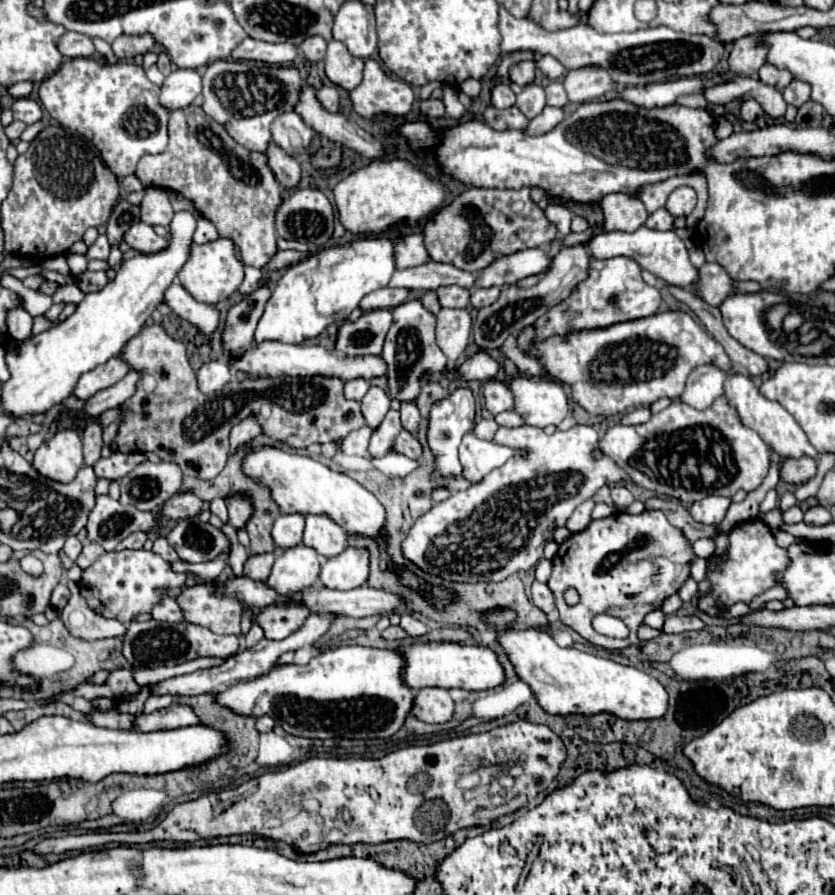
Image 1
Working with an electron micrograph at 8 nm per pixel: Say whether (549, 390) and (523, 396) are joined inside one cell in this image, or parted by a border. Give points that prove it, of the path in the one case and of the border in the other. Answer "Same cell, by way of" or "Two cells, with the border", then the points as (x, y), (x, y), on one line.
Same cell, by way of (536, 391)

